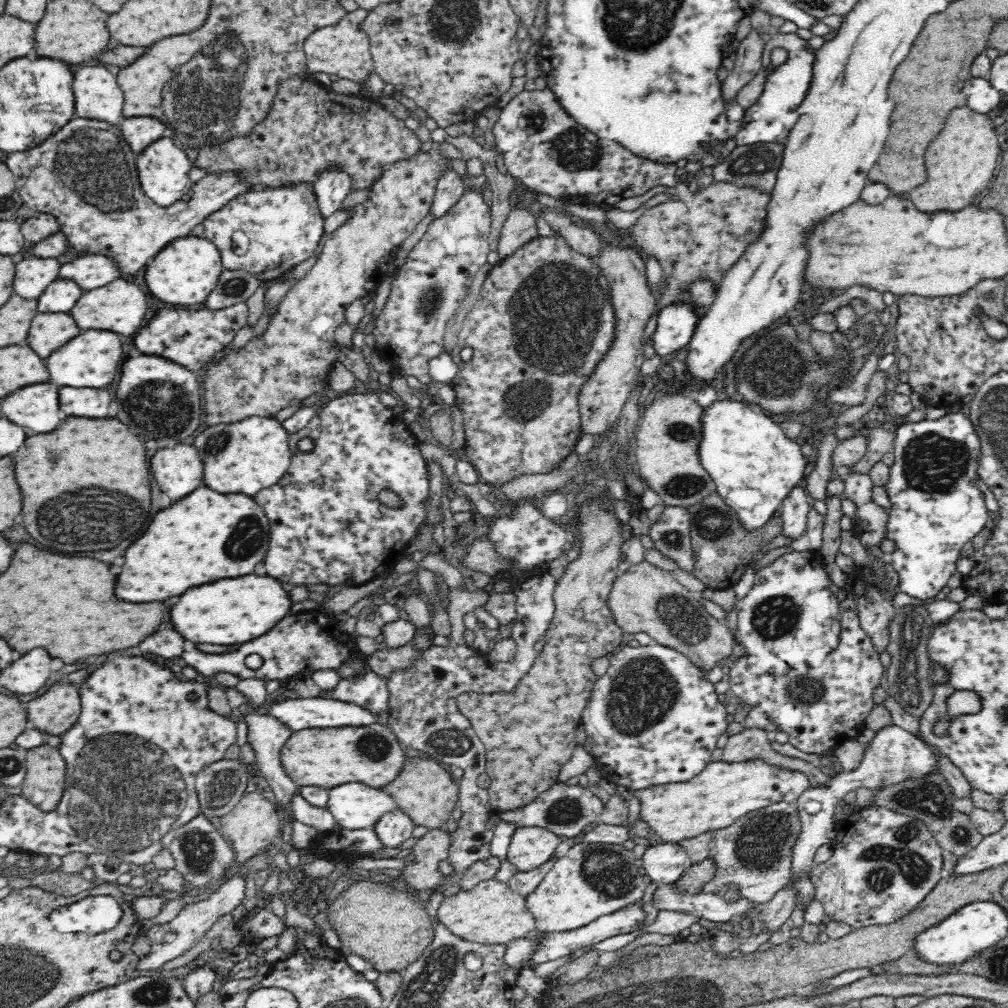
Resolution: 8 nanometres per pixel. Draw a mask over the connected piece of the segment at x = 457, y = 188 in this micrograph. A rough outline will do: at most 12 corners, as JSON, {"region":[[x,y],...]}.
{"region":[[452,168],[438,179],[430,212],[446,214],[460,200],[464,181]]}

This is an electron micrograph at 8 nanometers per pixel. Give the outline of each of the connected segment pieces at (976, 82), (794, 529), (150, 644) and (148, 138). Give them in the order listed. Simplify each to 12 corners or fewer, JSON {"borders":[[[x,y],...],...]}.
{"borders":[[[987,77],[964,84],[966,106],[990,115],[1001,105],[1002,92]],[[804,485],[796,486],[778,510],[782,535],[798,540],[812,507]],[[166,624],[134,648],[136,654],[178,658],[184,638]],[[125,118],[120,125],[136,155],[164,136],[164,120]]]}

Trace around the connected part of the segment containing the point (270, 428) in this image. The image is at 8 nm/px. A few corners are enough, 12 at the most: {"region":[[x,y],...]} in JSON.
{"region":[[248,416],[193,446],[216,492],[254,496],[286,475],[290,433]]}

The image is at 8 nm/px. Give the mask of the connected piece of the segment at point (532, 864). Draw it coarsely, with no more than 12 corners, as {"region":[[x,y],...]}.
{"region":[[518,827],[507,860],[528,873],[550,860],[560,842],[545,828]]}

